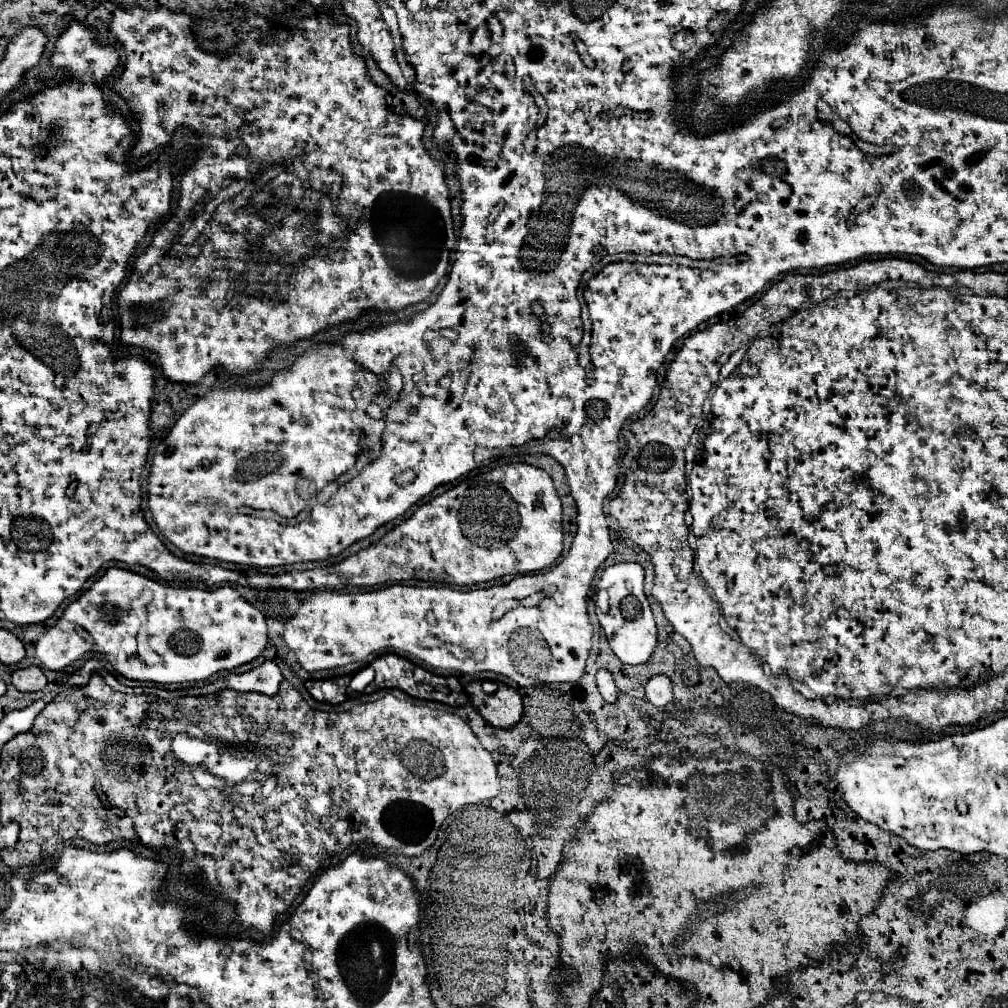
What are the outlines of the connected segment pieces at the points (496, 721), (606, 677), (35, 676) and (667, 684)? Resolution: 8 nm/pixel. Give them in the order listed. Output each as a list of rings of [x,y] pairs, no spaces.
[[[469,682],[465,686],[471,704],[481,712],[481,716],[495,728],[511,728],[519,722],[523,714],[523,704],[521,696],[515,688],[501,684],[495,696],[487,696],[481,690],[481,682]]]
[[[599,670],[599,672],[597,672],[597,686],[599,686],[599,692],[601,692],[601,696],[605,698],[605,702],[613,704],[613,702],[617,700],[619,690],[617,690],[617,686],[615,686],[615,682],[613,682],[613,676],[611,676],[607,670]]]
[[[39,666],[15,670],[11,674],[11,680],[13,680],[13,686],[21,692],[37,692],[37,690],[43,690],[47,686],[47,678]]]
[[[653,676],[645,686],[645,698],[653,706],[667,706],[673,698],[673,684],[667,676]]]

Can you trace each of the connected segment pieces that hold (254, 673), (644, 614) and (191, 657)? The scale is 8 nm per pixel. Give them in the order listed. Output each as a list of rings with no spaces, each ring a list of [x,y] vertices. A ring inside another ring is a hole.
[[[267,660],[261,666],[245,672],[245,674],[227,674],[221,680],[205,684],[203,694],[215,694],[219,690],[229,688],[229,690],[237,690],[237,692],[259,692],[259,694],[275,696],[281,680],[283,680],[283,674],[281,674],[279,666],[271,660]]]
[[[635,562],[613,564],[605,568],[597,590],[607,590],[609,594],[609,612],[599,612],[597,616],[611,650],[623,664],[645,664],[657,646],[657,628],[643,592],[643,568]]]
[[[109,568],[97,582],[93,582],[89,590],[85,590],[77,600],[73,600],[65,608],[59,622],[41,636],[35,648],[37,658],[47,670],[63,670],[65,666],[79,660],[83,654],[97,652],[103,654],[113,664],[113,668],[129,680],[181,684],[201,682],[217,672],[233,670],[241,664],[247,664],[263,652],[265,644],[265,616],[255,606],[251,606],[235,588],[173,588],[129,570]],[[147,650],[155,652],[159,656],[159,662],[145,662],[143,652]]]

